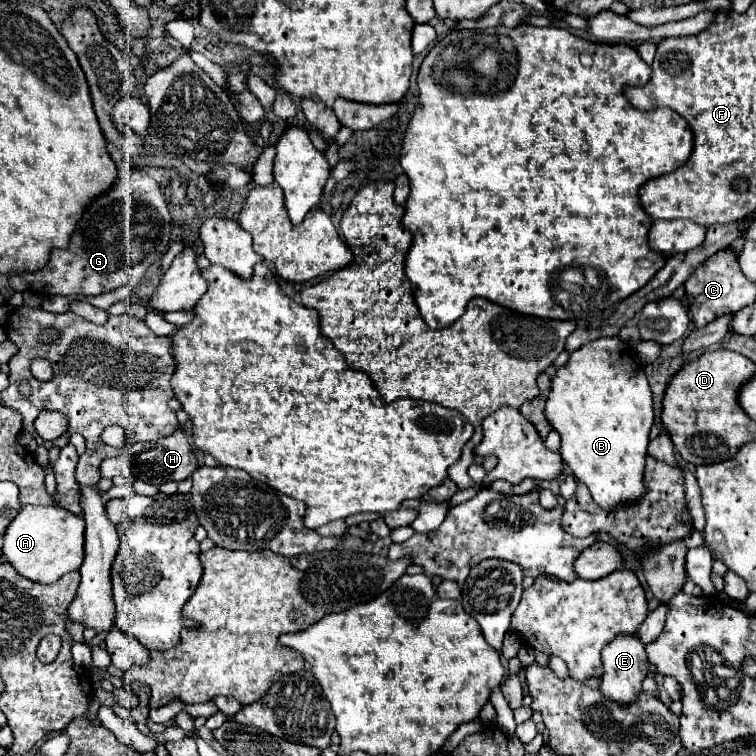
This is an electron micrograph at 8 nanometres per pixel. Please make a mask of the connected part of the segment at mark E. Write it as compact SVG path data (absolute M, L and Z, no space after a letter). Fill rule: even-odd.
M620 633L616 639L612 639L602 649L602 663L604 663L604 675L602 675L602 693L618 703L630 703L636 699L636 695L642 691L640 683L648 673L648 657L646 657L646 645L638 637L638 633Z

